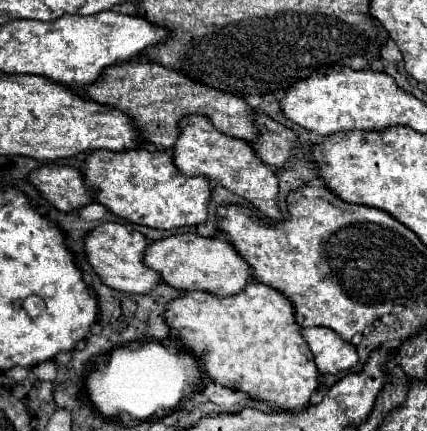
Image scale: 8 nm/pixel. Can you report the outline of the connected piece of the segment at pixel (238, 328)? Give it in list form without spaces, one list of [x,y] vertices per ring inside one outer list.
[[[251,282],[243,292],[227,298],[219,298],[205,290],[185,292],[175,302],[169,302],[165,318],[171,328],[179,330],[183,344],[203,360],[205,372],[221,386],[241,390],[255,400],[277,404],[283,410],[305,408],[313,392],[319,388],[321,374],[317,372],[307,342],[303,342],[301,326],[295,322],[295,308],[291,306],[289,298],[283,298],[283,294],[279,294],[279,290],[275,292],[271,286]]]

